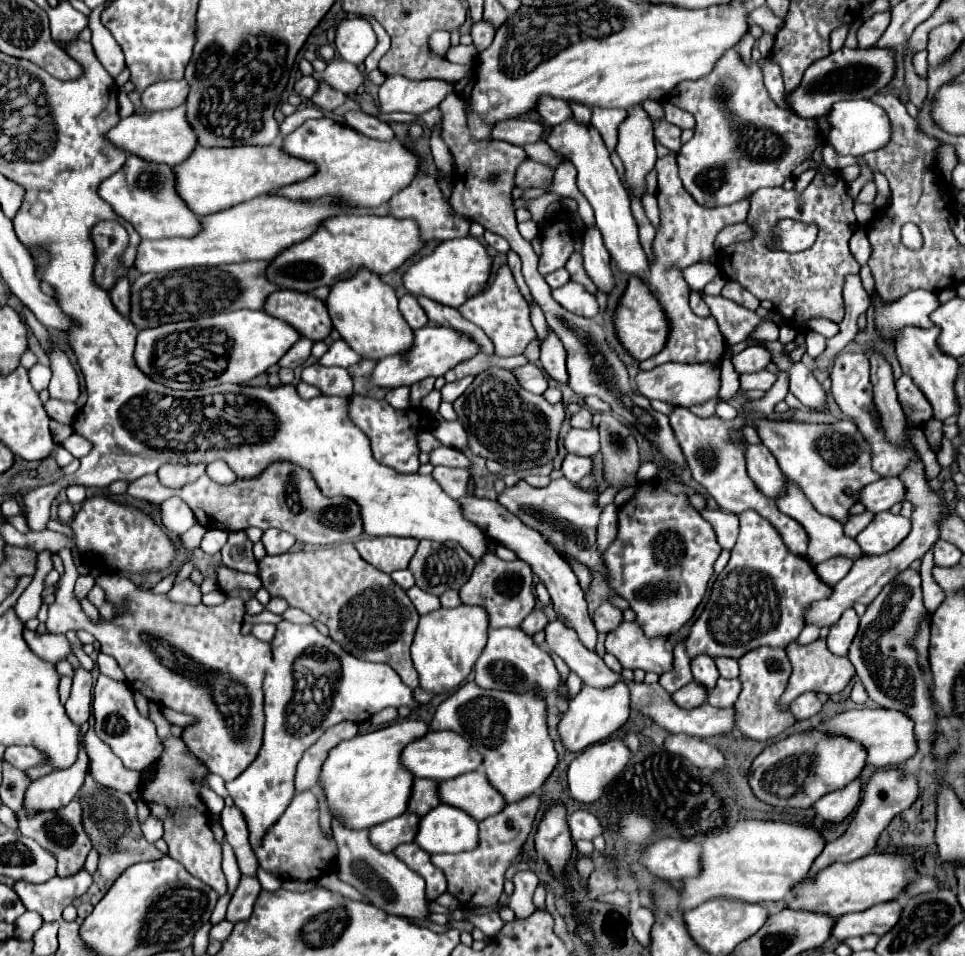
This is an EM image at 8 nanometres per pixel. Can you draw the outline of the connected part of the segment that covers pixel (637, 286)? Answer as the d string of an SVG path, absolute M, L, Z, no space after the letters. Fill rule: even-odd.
M630 277L614 321L622 345L630 351L634 359L644 361L664 349L664 343L668 339L668 321L664 319L664 309L660 307L660 303L656 303L656 299L652 299L652 293L648 293L648 283L644 279Z

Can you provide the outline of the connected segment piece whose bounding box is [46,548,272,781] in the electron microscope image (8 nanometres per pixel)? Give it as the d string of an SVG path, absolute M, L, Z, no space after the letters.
M69 549L58 552L63 561L64 574L56 587L56 601L48 605L48 621L46 627L50 633L66 633L70 629L90 631L102 645L102 653L114 657L120 669L126 675L130 689L140 691L148 701L170 707L178 713L186 713L194 717L192 725L186 725L182 731L182 739L188 749L202 761L206 767L220 775L226 781L236 779L258 755L262 747L264 735L264 695L262 695L262 679L272 661L270 645L252 637L242 635L242 617L244 617L244 601L238 597L228 597L222 605L206 607L206 605L178 605L168 601L166 595L154 595L152 591L138 589L130 579L122 575L106 575L100 577L100 587L106 591L106 599L120 607L120 615L116 619L102 619L94 623L80 607L80 601L74 595L74 583L79 572L74 564Z

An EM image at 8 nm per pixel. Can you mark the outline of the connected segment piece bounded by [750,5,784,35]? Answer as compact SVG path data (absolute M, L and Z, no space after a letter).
M762 5L762 7L758 7L758 9L752 9L750 19L752 19L754 23L758 23L758 25L764 29L764 33L770 33L770 35L776 35L776 33L780 31L780 27L784 25L784 21L782 21L780 17L776 17L776 15L768 9L768 5Z

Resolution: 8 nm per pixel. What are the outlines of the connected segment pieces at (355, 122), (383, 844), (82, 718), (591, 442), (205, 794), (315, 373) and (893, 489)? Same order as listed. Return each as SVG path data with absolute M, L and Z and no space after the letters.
M346 111L344 113L344 121L346 125L350 125L352 129L368 135L368 137L374 137L374 139L382 139L382 141L388 141L394 137L394 131L390 129L388 123L380 121L378 117L374 115L368 115L364 111Z
M406 811L404 815L394 817L392 821L386 821L386 823L372 827L370 829L370 841L380 851L388 853L402 843L412 843L416 837L418 825L420 825L420 815Z
M76 669L70 699L66 701L66 713L76 725L84 725L90 717L92 705L92 677L86 669Z
M570 429L564 439L564 447L568 453L592 457L600 451L600 435L596 429Z
M202 785L202 791L200 791L200 797L204 799L204 803L210 809L210 813L220 815L220 811L224 809L224 799L222 797L218 797L210 787L204 787L204 785Z
M318 363L310 365L302 371L302 381L322 389L324 395L338 395L338 397L352 395L352 379L348 371L342 367L322 367Z
M898 477L880 479L860 489L858 503L862 503L870 513L882 513L888 511L894 503L904 501L904 495L906 495L906 487Z

